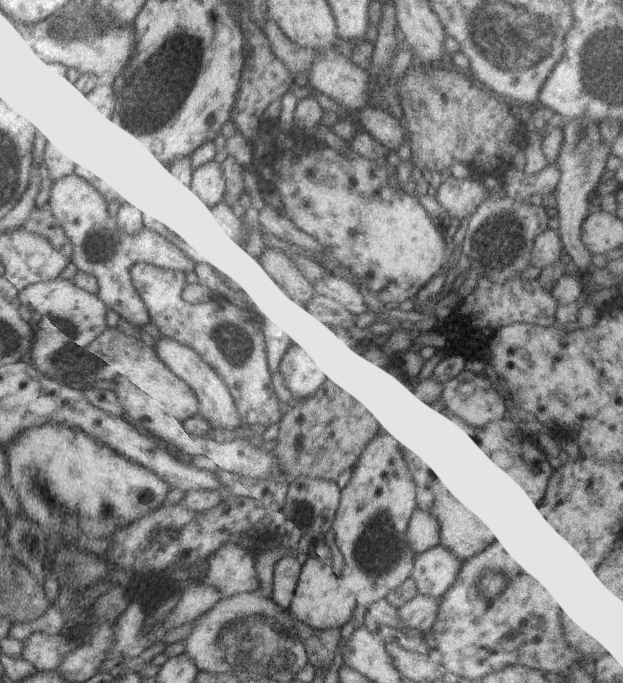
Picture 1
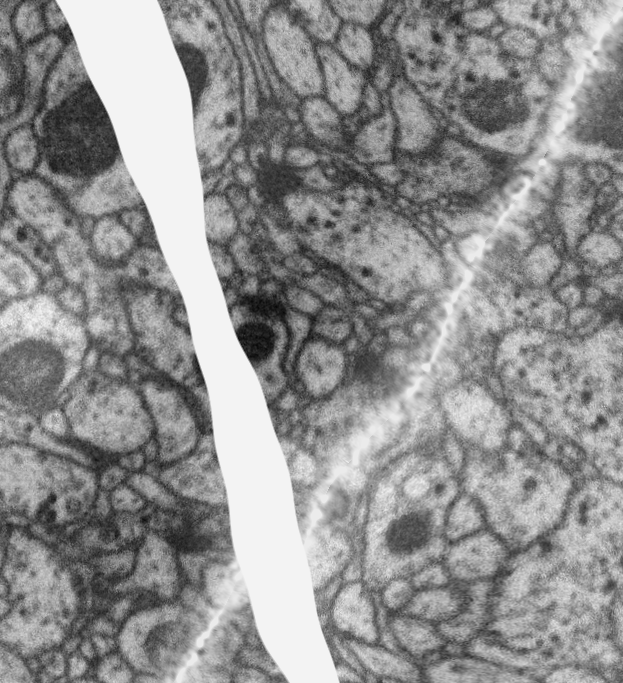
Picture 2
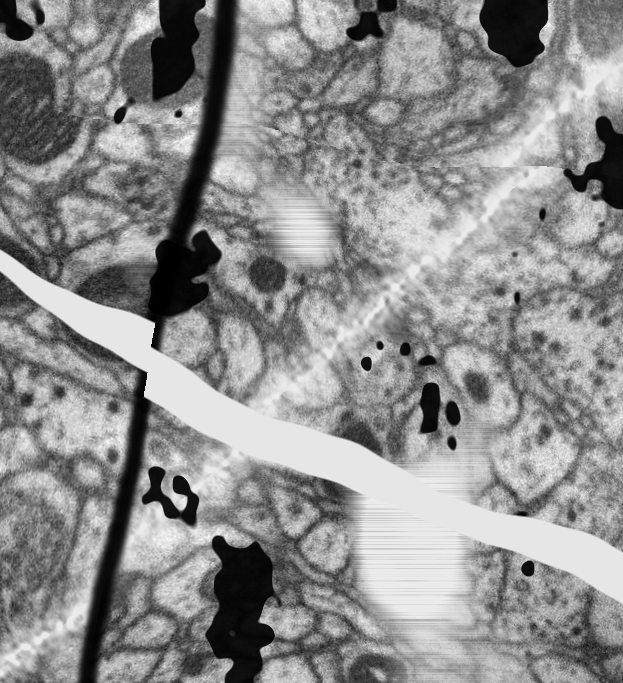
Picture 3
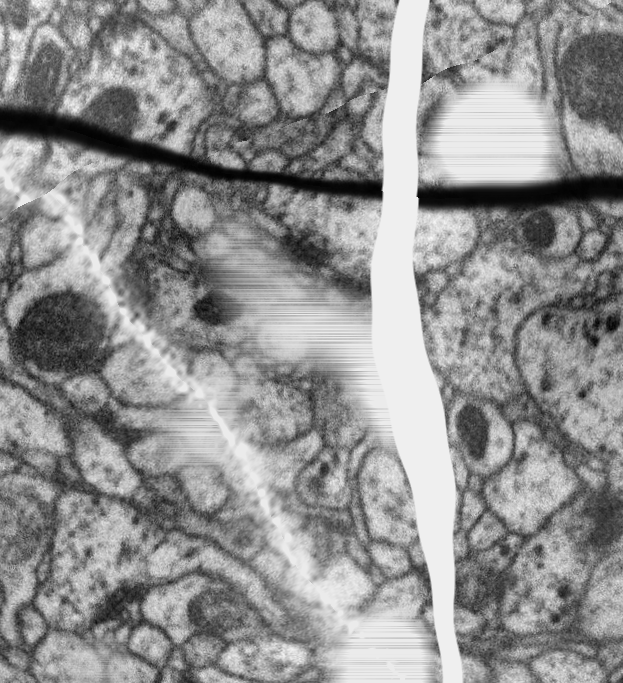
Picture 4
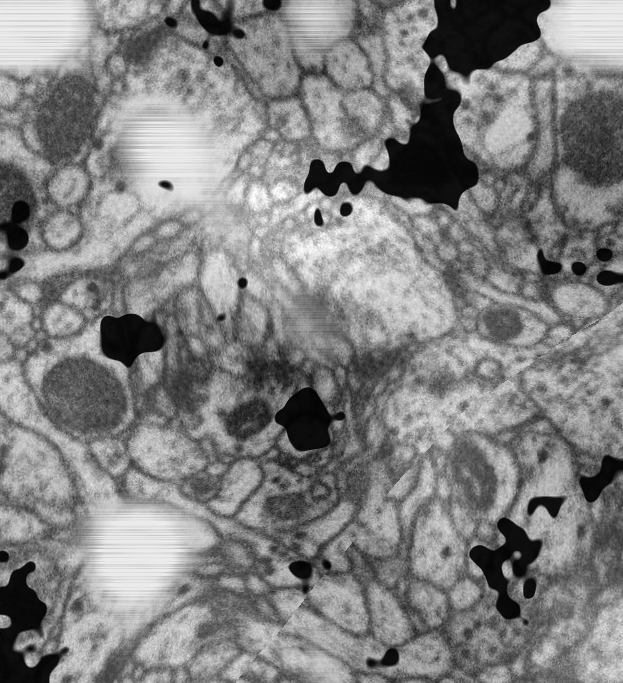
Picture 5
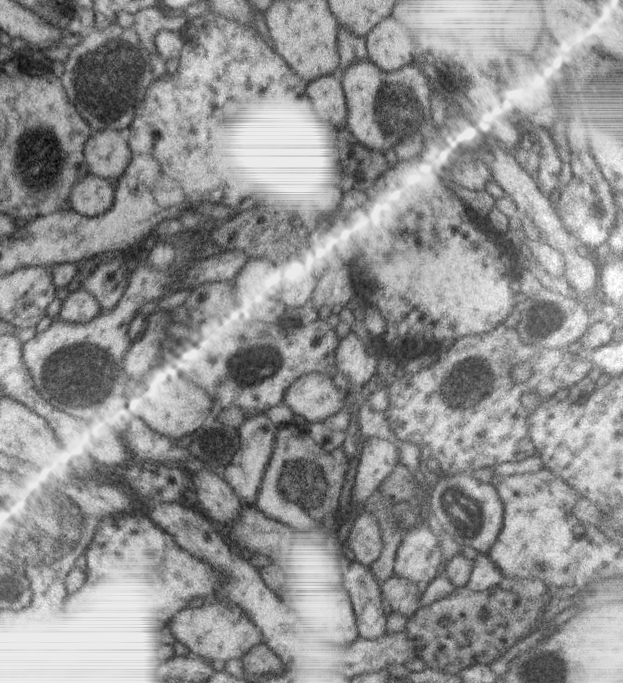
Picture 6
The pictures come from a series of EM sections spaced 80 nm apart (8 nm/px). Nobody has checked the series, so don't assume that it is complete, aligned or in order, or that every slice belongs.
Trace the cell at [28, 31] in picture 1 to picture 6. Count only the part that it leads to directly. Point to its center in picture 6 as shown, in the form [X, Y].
[10, 18]

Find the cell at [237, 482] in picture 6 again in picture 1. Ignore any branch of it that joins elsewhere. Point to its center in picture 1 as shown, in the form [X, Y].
[217, 407]

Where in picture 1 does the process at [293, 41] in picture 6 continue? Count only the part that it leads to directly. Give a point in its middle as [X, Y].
[297, 4]

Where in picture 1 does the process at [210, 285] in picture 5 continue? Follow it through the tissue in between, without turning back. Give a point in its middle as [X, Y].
[206, 185]

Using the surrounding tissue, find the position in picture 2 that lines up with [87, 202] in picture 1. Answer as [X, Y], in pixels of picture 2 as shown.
[57, 205]

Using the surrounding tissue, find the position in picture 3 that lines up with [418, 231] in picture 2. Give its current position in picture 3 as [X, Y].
[417, 187]

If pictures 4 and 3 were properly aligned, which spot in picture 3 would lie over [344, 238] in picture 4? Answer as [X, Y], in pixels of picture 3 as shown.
[361, 223]

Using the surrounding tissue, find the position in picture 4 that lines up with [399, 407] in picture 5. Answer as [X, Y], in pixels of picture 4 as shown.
[429, 335]

